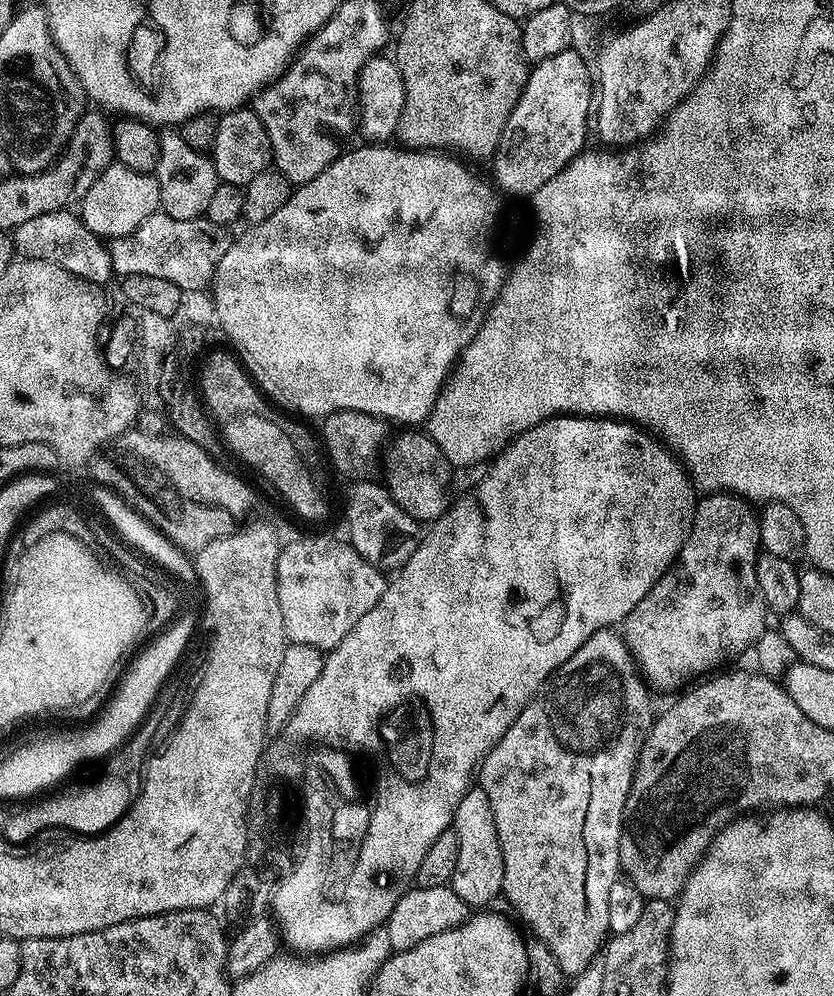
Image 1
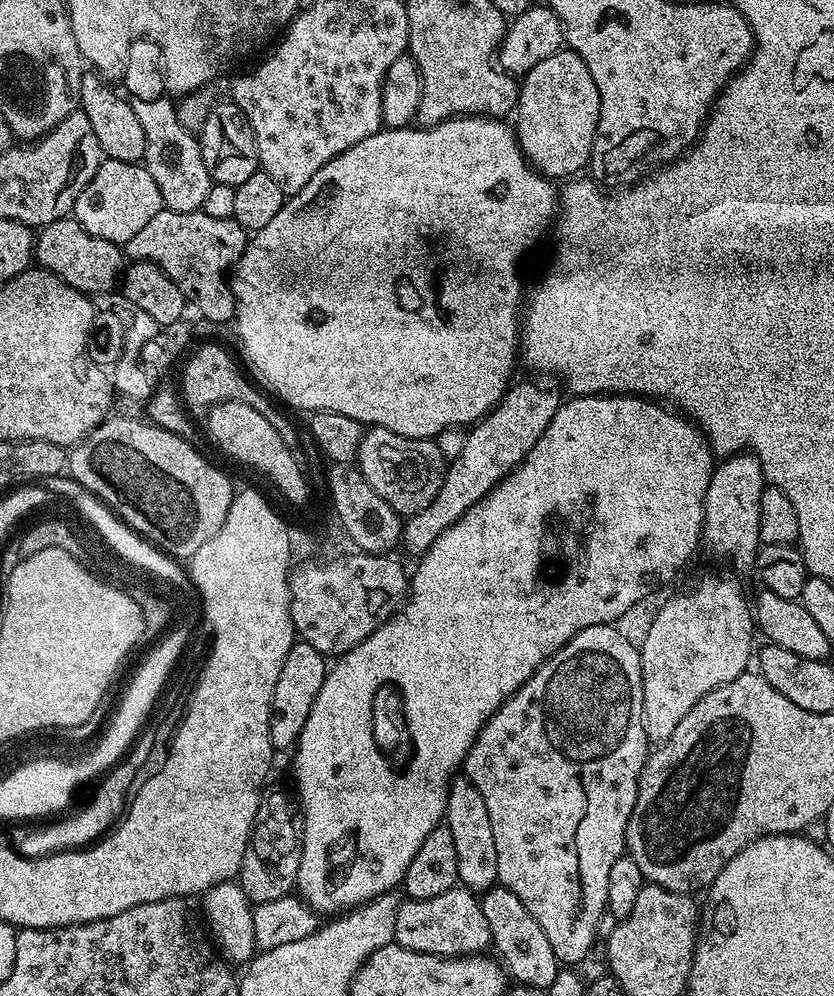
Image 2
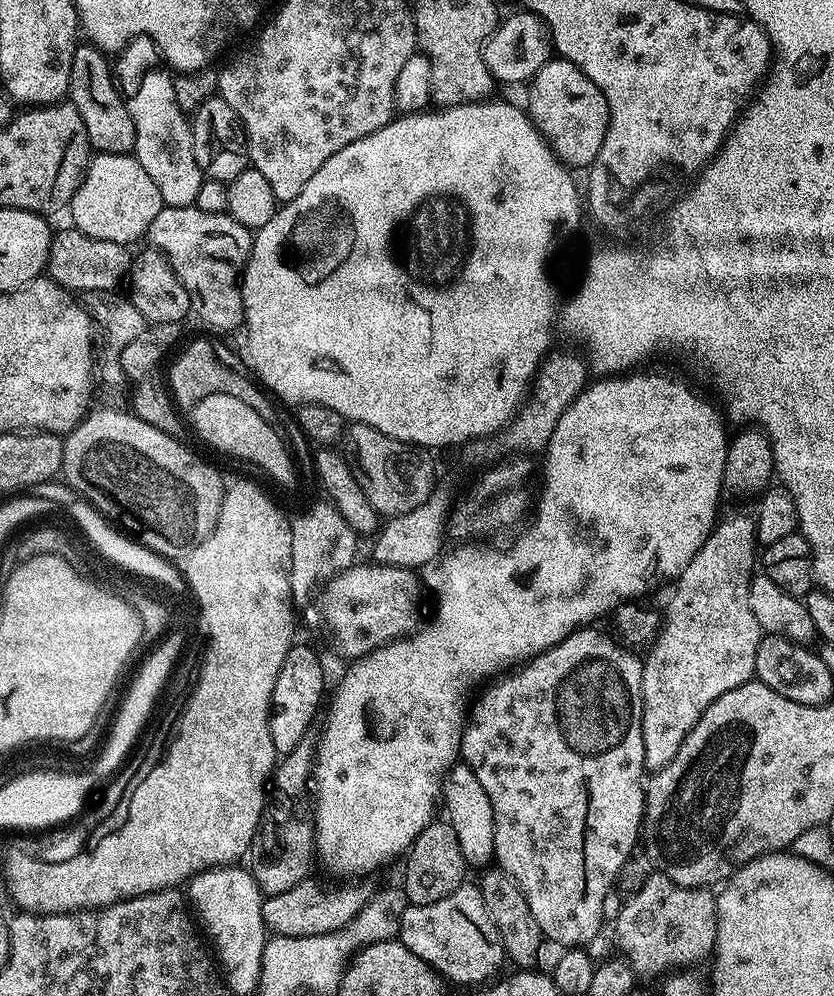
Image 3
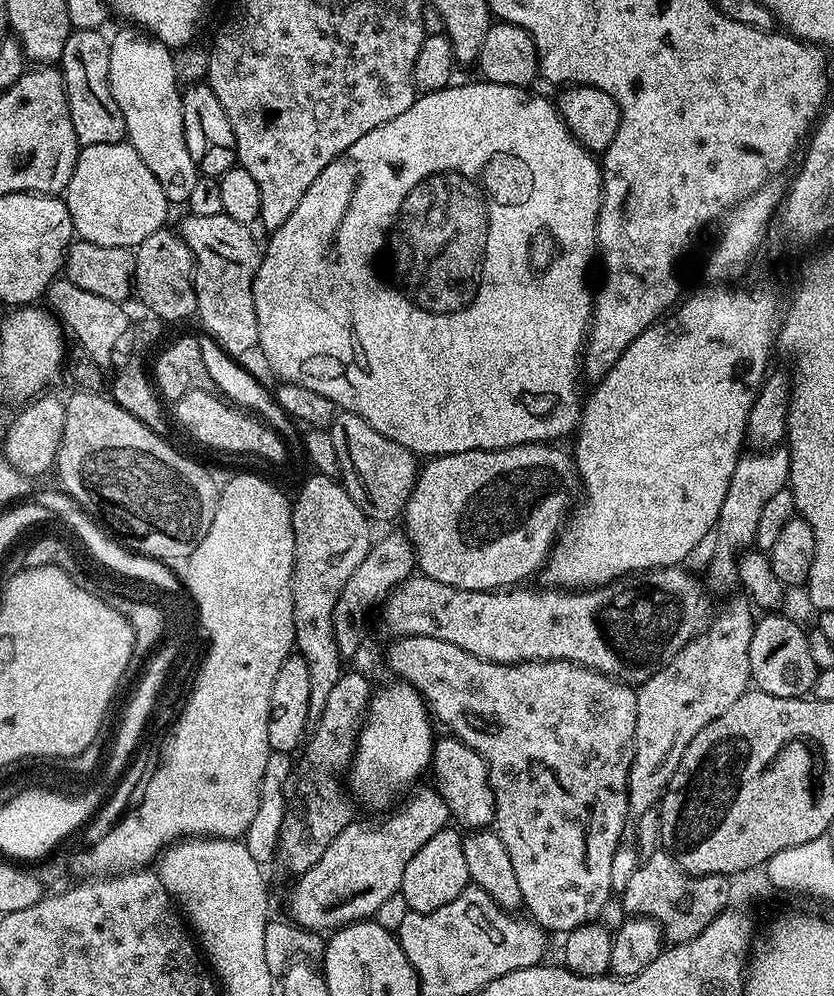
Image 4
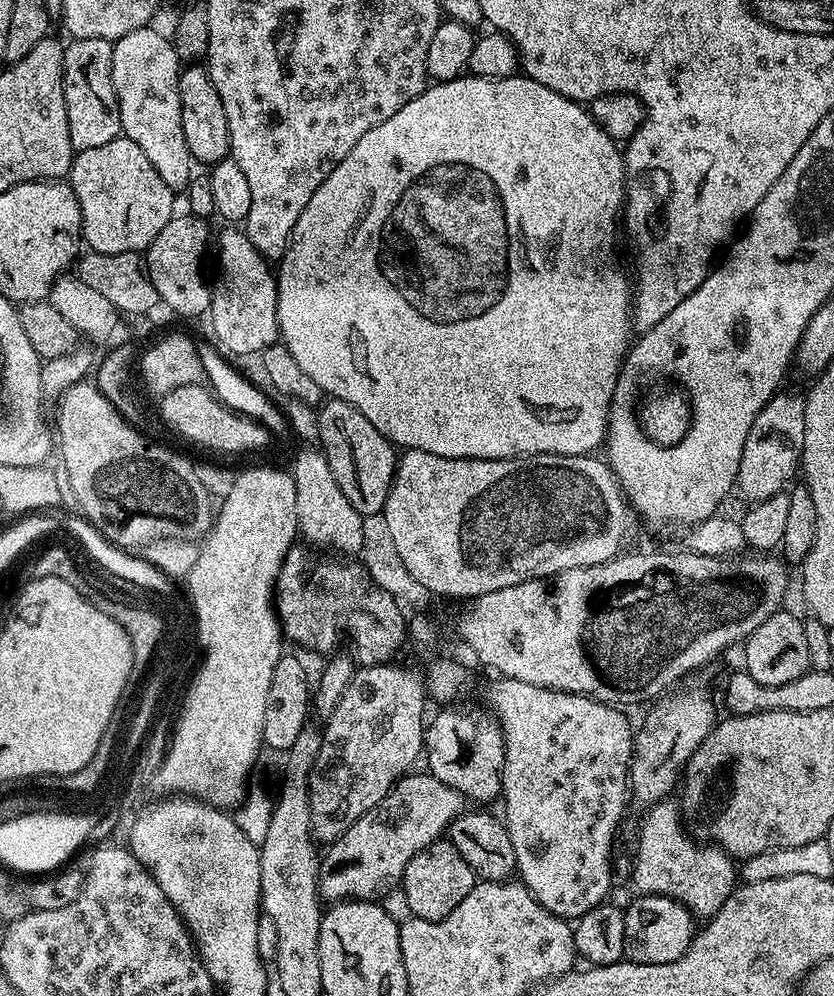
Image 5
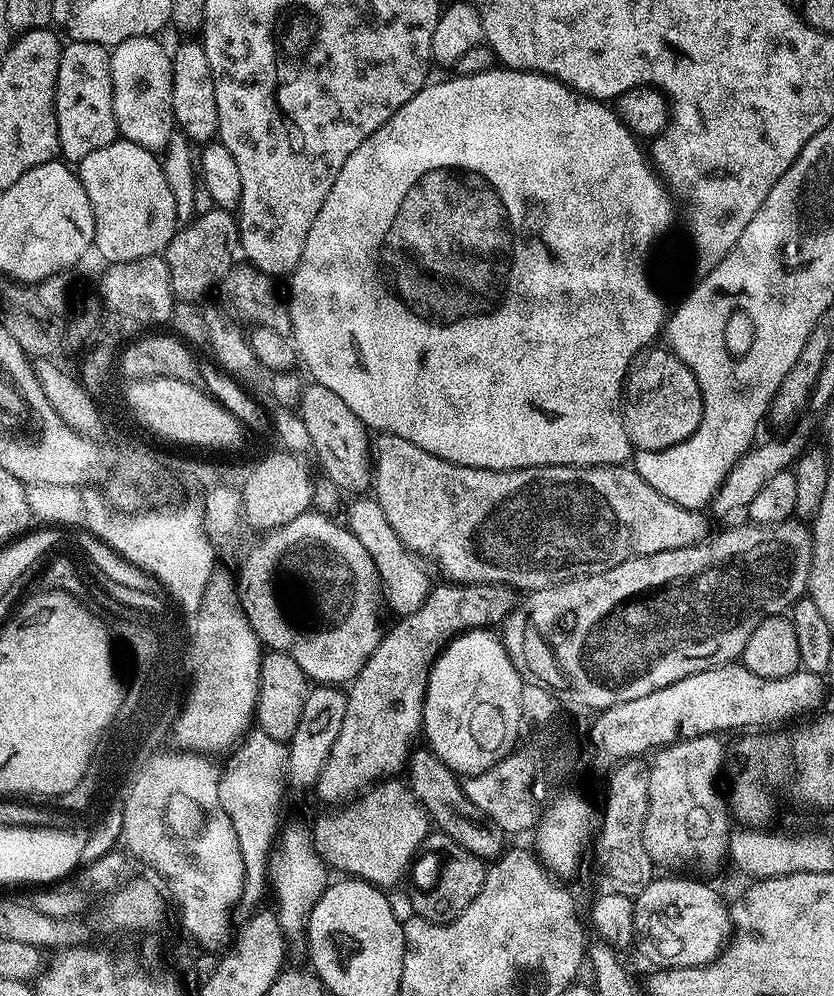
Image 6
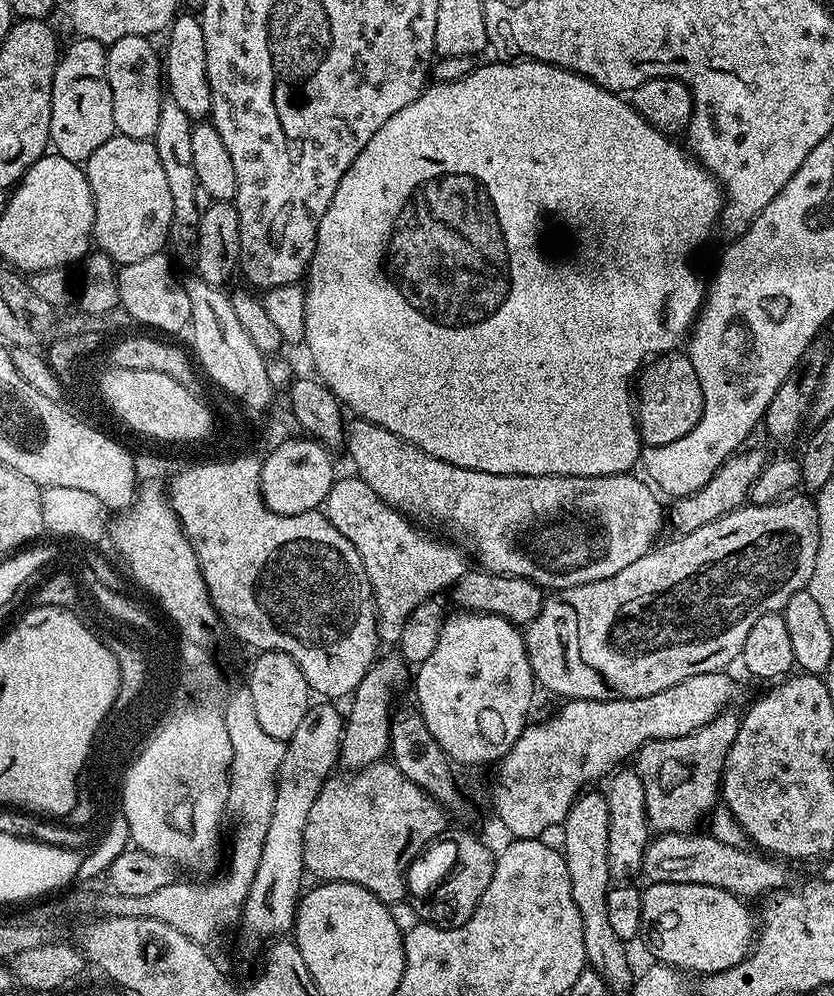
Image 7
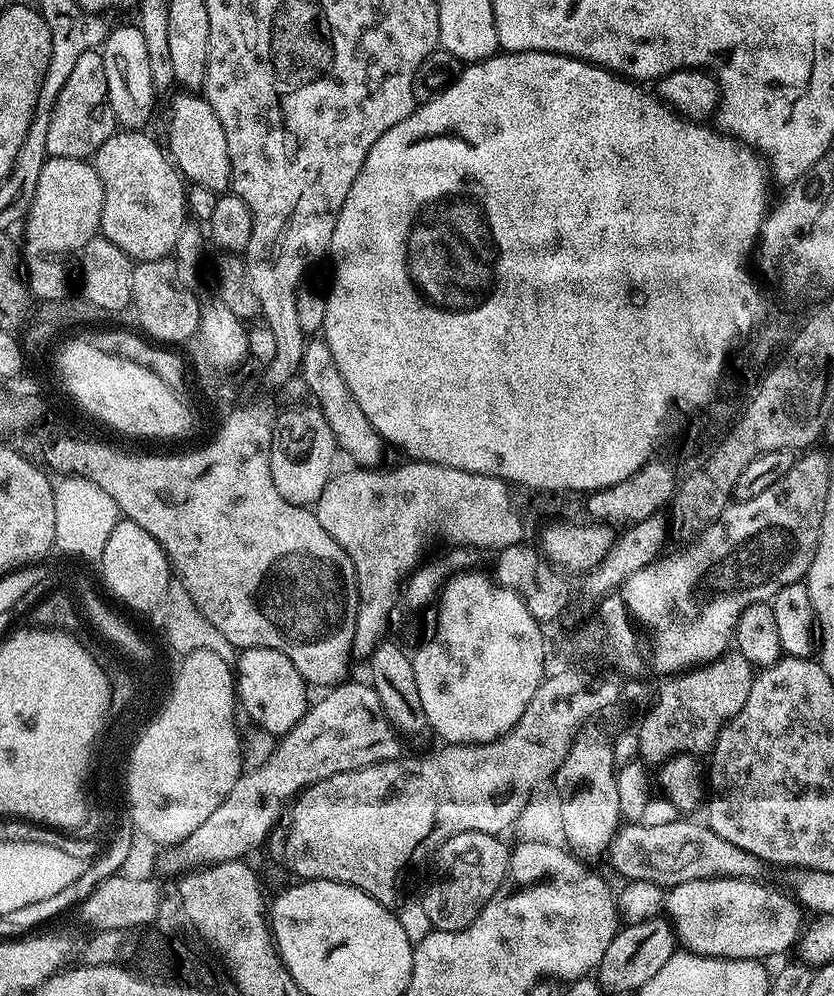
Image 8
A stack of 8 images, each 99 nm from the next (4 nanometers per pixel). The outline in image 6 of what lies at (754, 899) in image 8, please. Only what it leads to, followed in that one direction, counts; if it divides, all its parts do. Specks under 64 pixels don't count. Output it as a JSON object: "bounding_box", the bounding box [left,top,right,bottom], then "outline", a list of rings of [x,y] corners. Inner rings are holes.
{"bounding_box":[634,874,730,969],"outline":[[[668,874],[665,880],[660,880],[660,878],[653,878],[648,886],[640,894],[634,897],[634,930],[636,935],[634,937],[634,948],[635,951],[640,951],[650,963],[656,964],[657,969],[661,968],[693,968],[699,964],[709,964],[711,960],[715,960],[716,957],[720,954],[721,950],[725,947],[726,937],[730,932],[730,912],[726,907],[726,904],[723,904],[720,901],[720,896],[711,888],[708,884],[703,884],[703,879],[700,878],[684,878],[688,880],[679,880],[679,875]]]}

